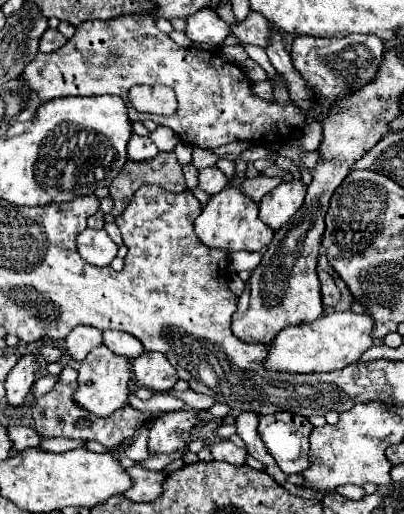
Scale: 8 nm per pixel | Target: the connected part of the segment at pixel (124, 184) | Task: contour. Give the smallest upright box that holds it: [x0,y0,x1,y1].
[109,152,187,217]

